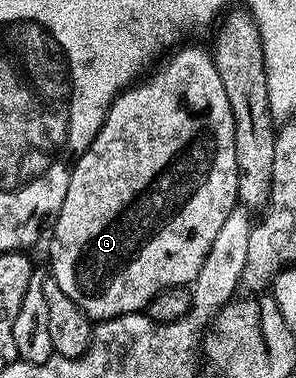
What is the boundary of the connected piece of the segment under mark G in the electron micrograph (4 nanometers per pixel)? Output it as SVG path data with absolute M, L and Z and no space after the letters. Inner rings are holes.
M184 47L176 51L149 79L141 78L124 88L116 100L108 106L108 113L94 141L83 151L72 165L72 176L66 189L66 201L62 201L60 214L55 216L52 227L52 248L48 255L52 258L50 278L58 281L58 289L74 301L93 321L117 319L120 315L135 315L143 312L148 303L162 289L183 287L191 284L202 269L202 261L218 237L226 217L238 205L238 165L234 157L234 113L230 113L230 101L226 101L226 89L222 89L222 77L214 65L211 54L200 47Z

